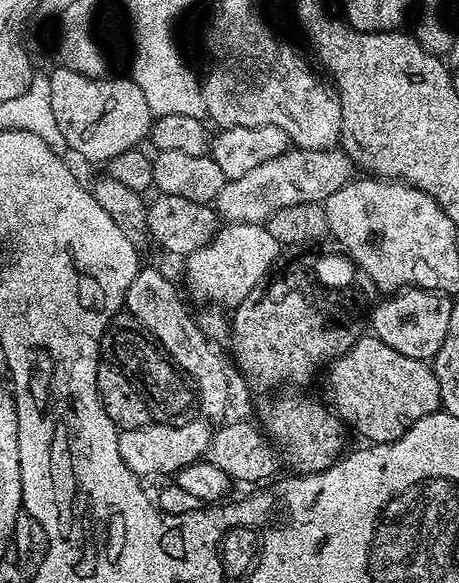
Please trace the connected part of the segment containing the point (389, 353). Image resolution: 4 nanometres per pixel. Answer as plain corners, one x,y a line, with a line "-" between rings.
367,334
368,336
361,335
357,339
356,345
345,354
340,357
331,365
330,373
332,372
332,388
336,391
336,404
334,403
335,411
338,413
341,420
349,429
357,428
362,435
365,436
365,441
373,444
388,444
391,440
397,440
402,438
405,432
412,427
413,424
417,424
422,418
426,418
432,412
437,411
441,407
440,403
440,387
438,386
438,378
436,377
436,369
429,361
415,360
414,358
406,358
406,354
398,354
398,350
394,350
390,346
386,346
386,342
382,342
374,334

